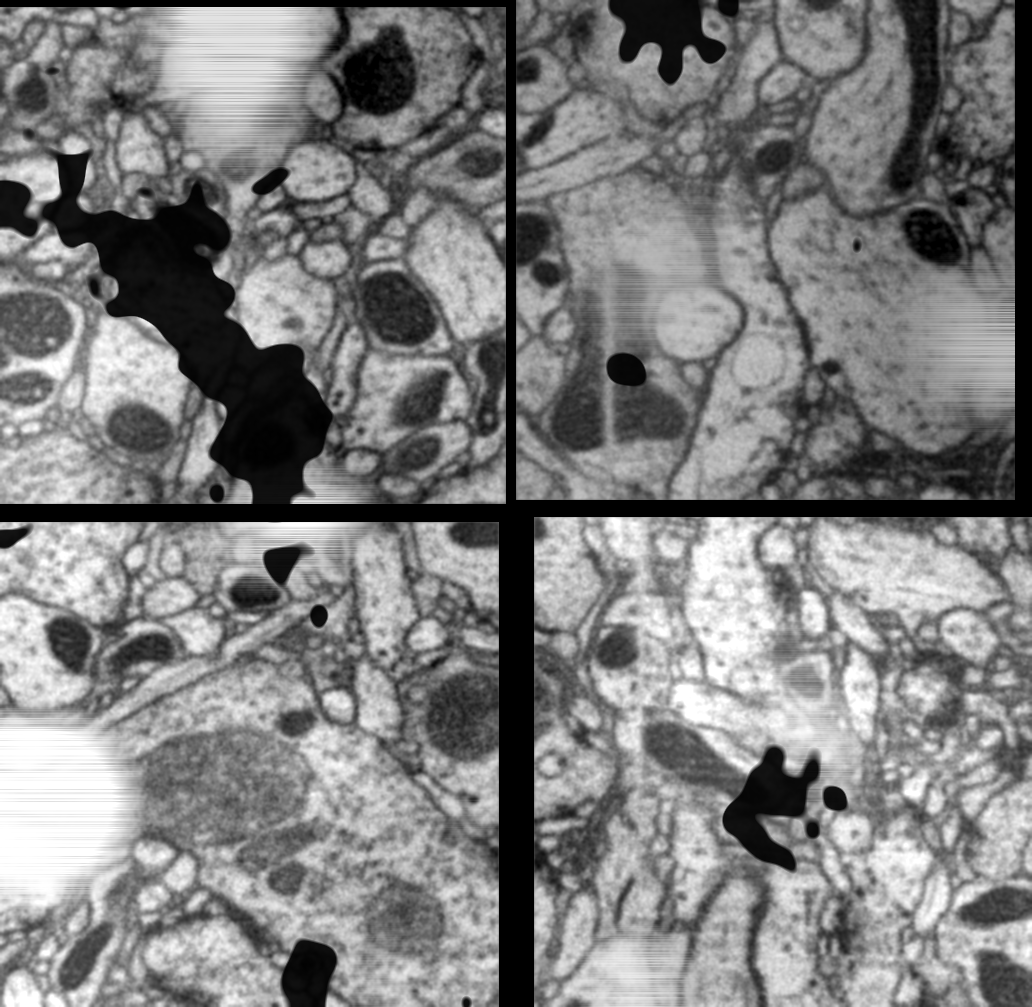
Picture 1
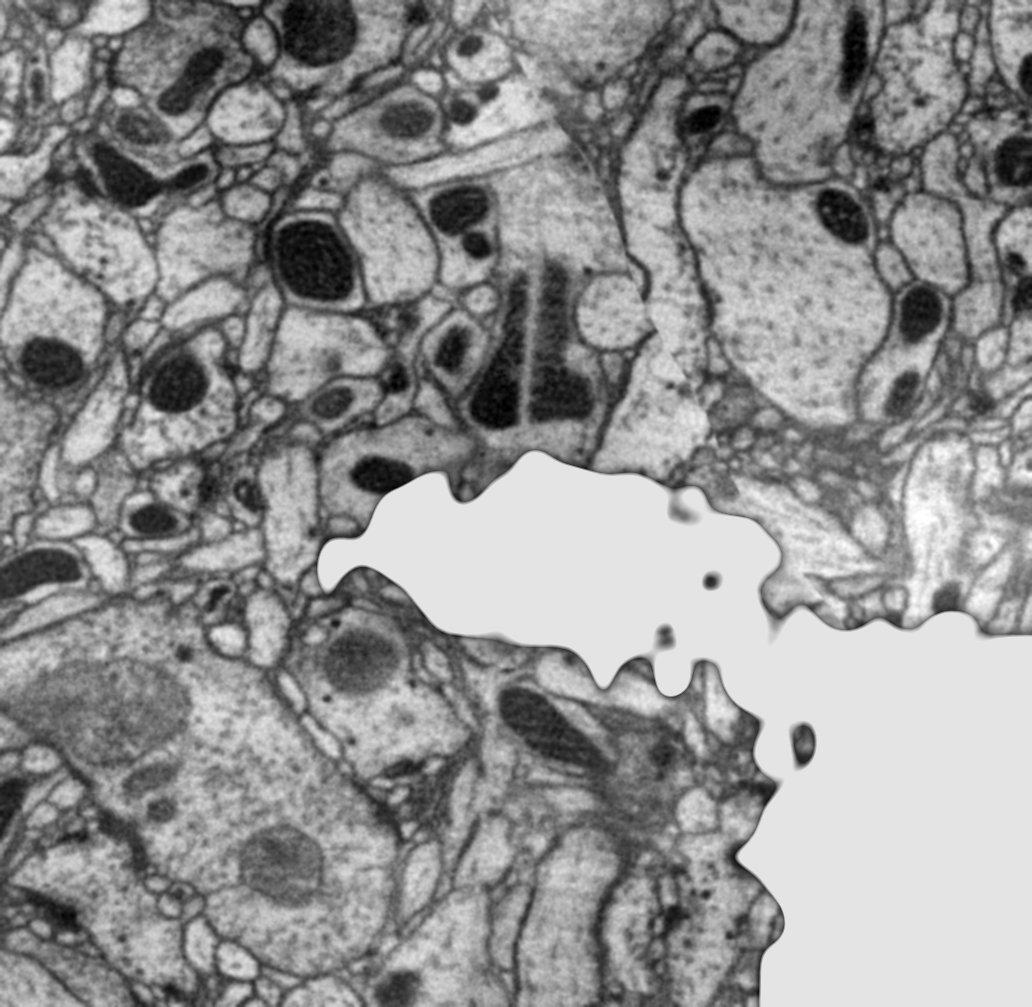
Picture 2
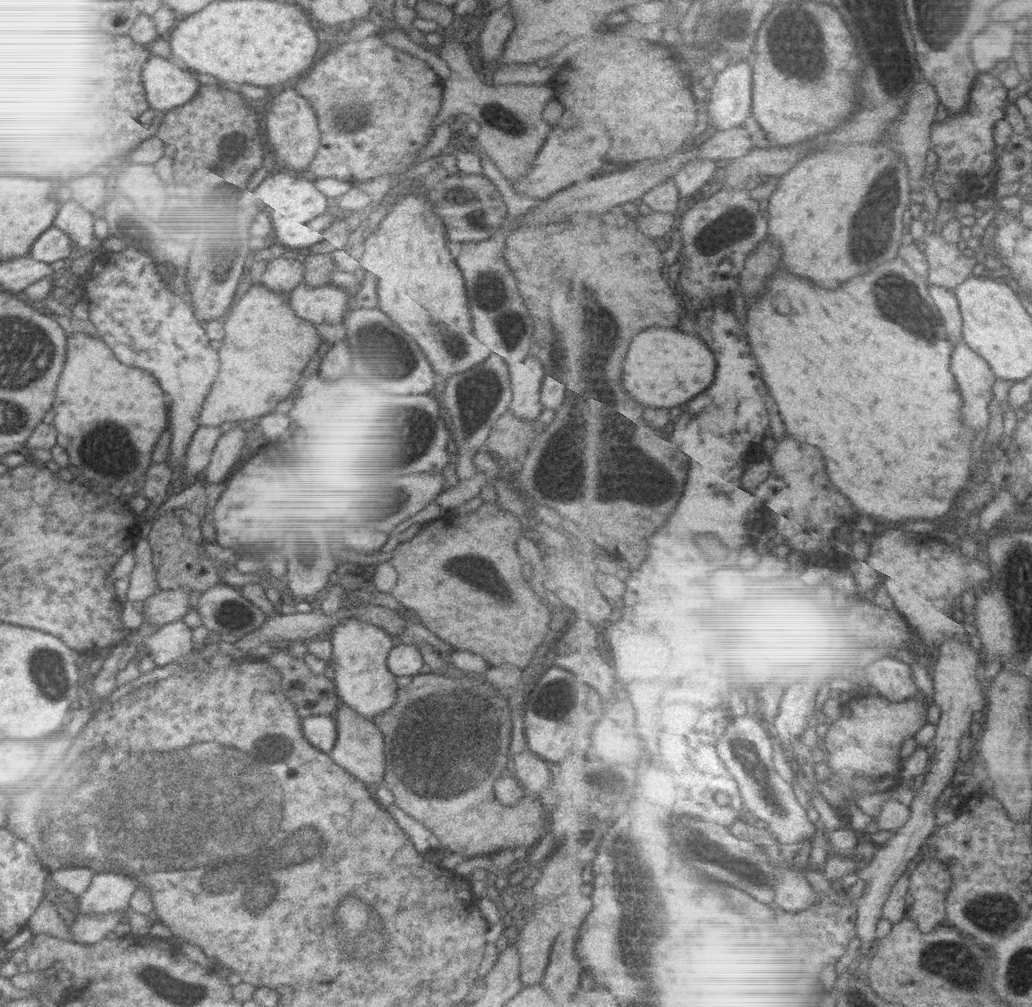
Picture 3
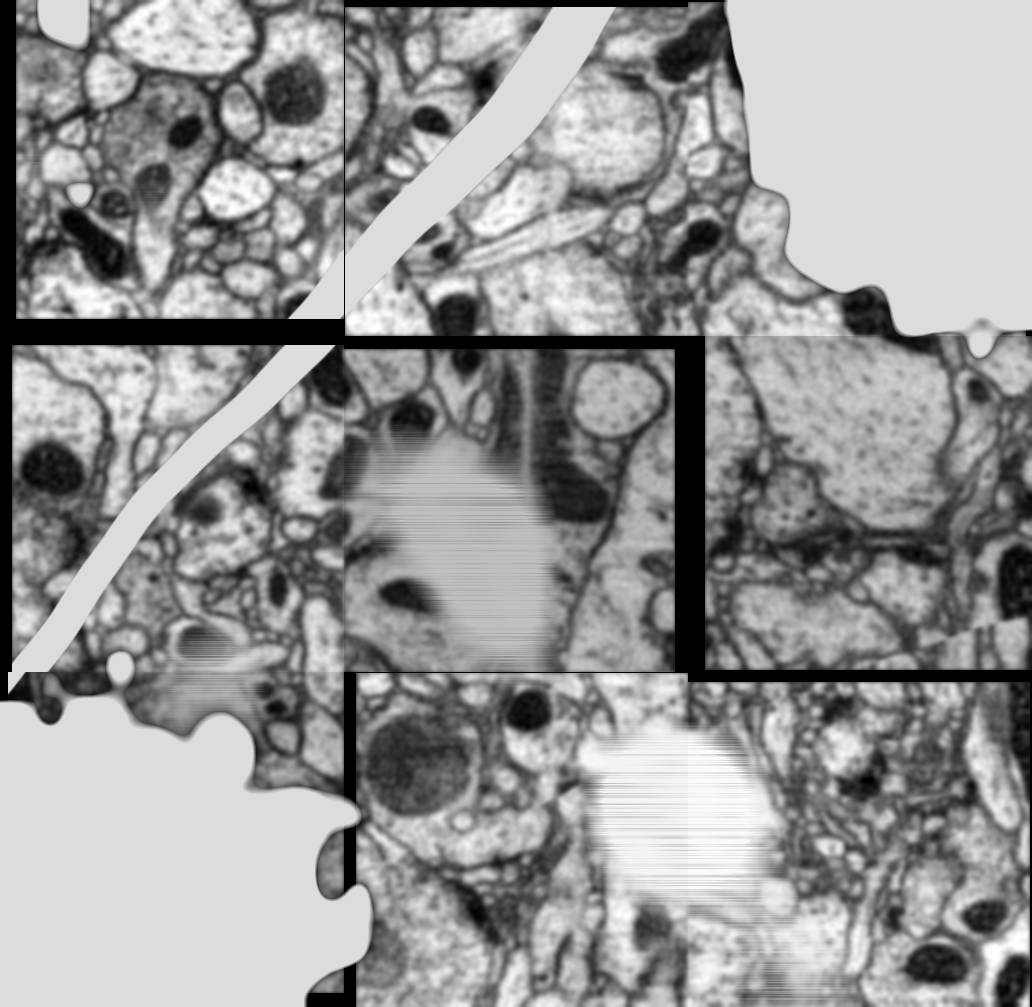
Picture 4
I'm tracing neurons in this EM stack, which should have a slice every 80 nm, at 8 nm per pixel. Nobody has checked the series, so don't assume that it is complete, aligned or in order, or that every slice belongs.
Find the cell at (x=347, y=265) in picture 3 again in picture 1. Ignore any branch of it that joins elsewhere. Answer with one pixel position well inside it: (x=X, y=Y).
(x=366, y=195)

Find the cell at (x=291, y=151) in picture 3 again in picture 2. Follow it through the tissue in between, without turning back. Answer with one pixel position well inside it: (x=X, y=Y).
(x=259, y=39)

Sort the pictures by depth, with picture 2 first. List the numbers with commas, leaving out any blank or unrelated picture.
2, 1, 4, 3

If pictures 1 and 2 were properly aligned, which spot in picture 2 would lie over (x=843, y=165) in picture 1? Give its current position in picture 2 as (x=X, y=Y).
(x=763, y=140)

